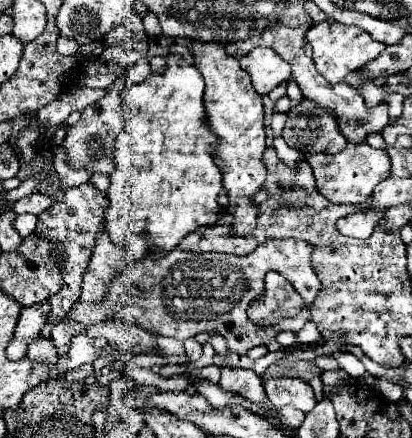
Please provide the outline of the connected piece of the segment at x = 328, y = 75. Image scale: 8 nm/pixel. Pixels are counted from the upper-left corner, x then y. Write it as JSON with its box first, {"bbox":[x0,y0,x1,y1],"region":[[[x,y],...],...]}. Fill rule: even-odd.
{"bbox":[305,21,385,83],"region":[[[321,21],[321,23],[313,25],[305,37],[307,37],[305,41],[311,45],[313,63],[315,63],[317,71],[319,71],[329,83],[341,83],[347,73],[351,73],[351,71],[363,67],[365,63],[373,61],[373,59],[379,57],[379,53],[385,49],[383,43],[375,41],[375,39],[373,39],[367,31],[363,31],[361,27],[347,27],[347,25],[337,23],[337,21]]]}

